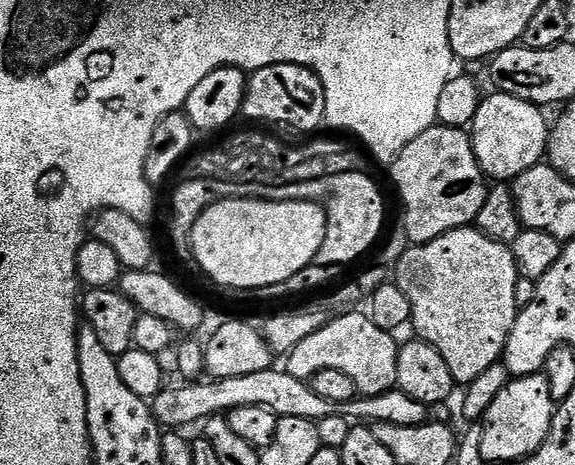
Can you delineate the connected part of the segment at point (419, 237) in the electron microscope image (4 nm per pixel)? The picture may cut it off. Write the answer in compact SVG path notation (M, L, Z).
M434 126L418 134L392 163L390 172L405 204L404 232L412 244L425 244L455 228L469 227L489 189L472 149L472 137L463 128Z

